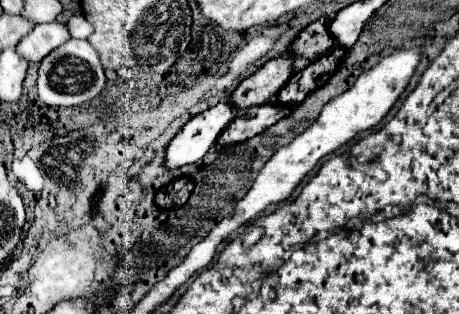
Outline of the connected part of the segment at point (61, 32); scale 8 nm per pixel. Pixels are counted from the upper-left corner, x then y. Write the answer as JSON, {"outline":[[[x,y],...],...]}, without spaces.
{"outline":[[[47,22],[37,24],[19,44],[17,52],[23,56],[29,64],[41,62],[49,52],[53,52],[57,46],[65,44],[71,38],[69,30],[61,22]]]}

